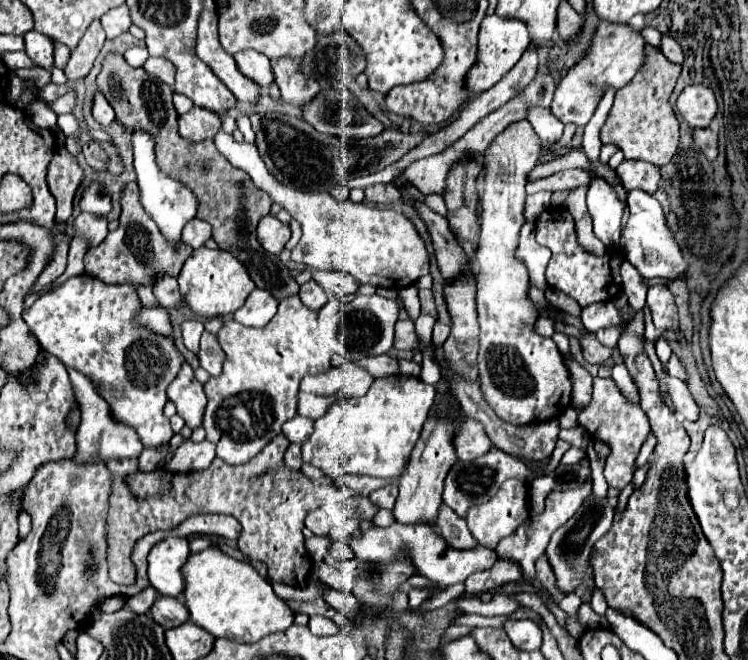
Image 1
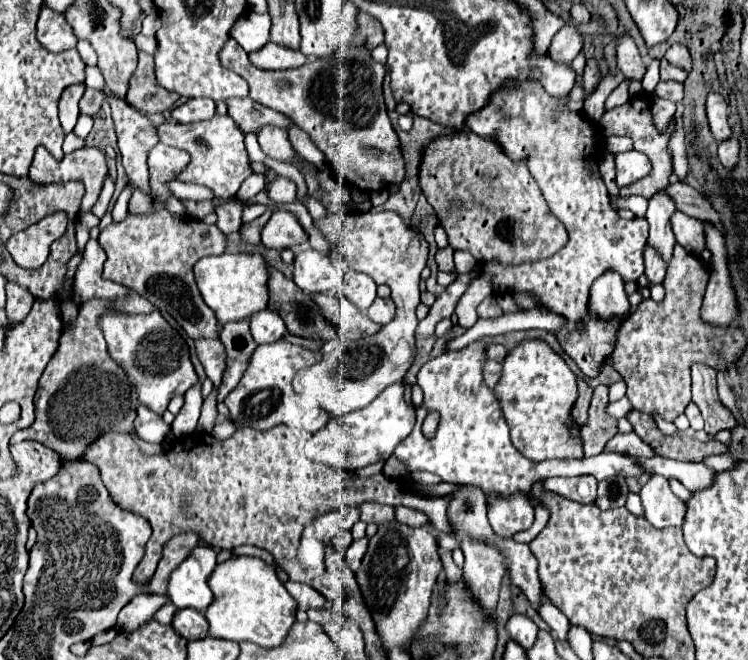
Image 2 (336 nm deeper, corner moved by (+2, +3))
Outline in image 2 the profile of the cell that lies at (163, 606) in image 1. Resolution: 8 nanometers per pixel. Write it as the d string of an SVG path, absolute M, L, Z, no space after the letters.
M177 610L171 626L187 640L199 640L207 636L207 620L197 610Z

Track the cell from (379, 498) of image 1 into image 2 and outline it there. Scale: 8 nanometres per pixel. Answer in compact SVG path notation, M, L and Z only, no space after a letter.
M395 506L395 520L407 526L423 526L429 522L429 518L423 512L407 508L407 506Z

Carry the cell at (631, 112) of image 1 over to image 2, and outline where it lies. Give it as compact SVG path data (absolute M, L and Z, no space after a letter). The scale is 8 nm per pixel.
M641 94L641 96L633 96L627 104L619 106L619 108L613 108L613 110L607 110L601 120L599 120L599 126L603 130L605 136L629 136L633 140L633 148L643 152L653 168L651 168L651 174L647 174L647 178L641 178L639 182L633 182L631 186L625 186L619 190L621 196L631 196L631 194L639 194L639 196L645 196L645 198L651 198L657 190L665 188L669 184L669 176L673 174L673 158L671 158L671 152L669 152L669 140L671 140L671 134L675 132L675 120L669 122L669 126L659 132L655 122L653 122L653 114L651 114L651 98L649 94Z

